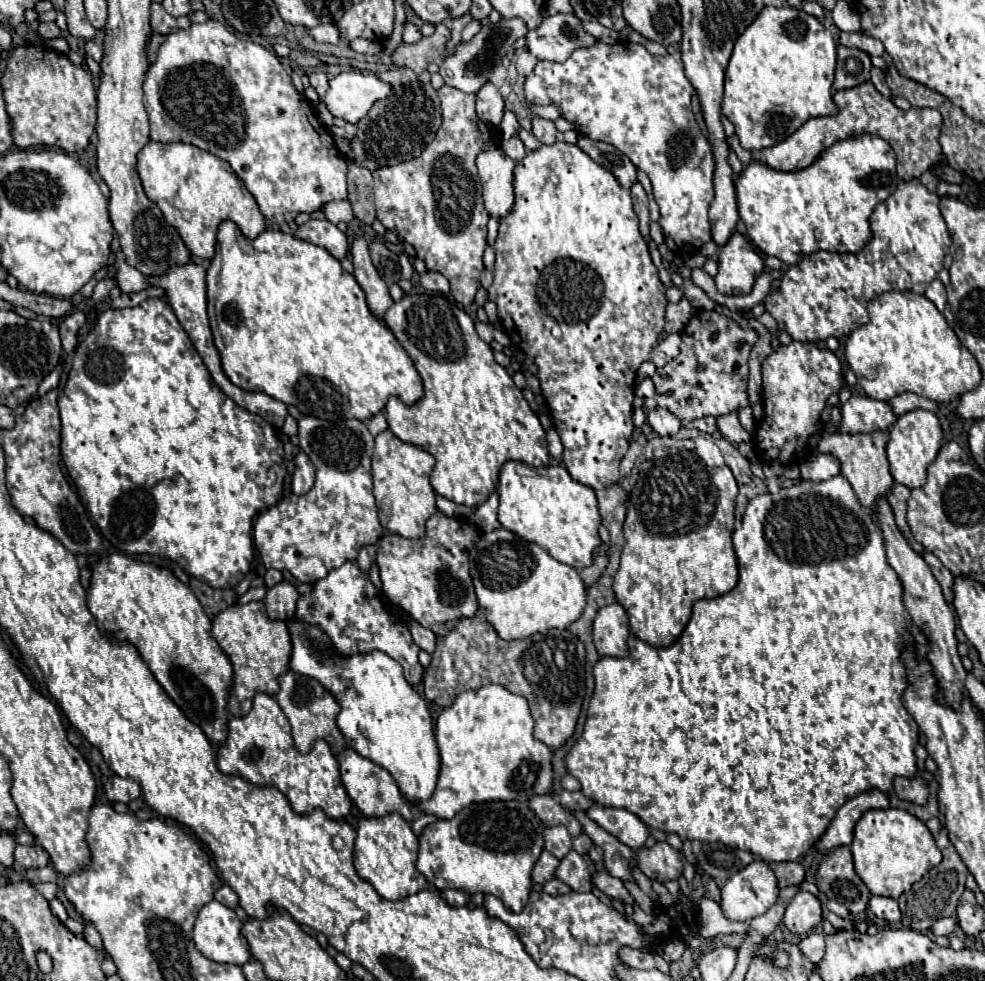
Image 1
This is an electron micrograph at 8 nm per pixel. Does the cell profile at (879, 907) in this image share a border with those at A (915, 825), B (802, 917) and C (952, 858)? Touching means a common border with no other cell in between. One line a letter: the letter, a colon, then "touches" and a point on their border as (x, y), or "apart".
A: touches (885, 896)
B: apart
C: touches (900, 912)

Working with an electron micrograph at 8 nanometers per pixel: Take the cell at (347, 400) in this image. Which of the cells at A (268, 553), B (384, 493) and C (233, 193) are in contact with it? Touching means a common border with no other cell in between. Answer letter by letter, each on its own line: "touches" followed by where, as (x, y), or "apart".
A: touches (334, 421)
B: apart
C: touches (239, 230)

